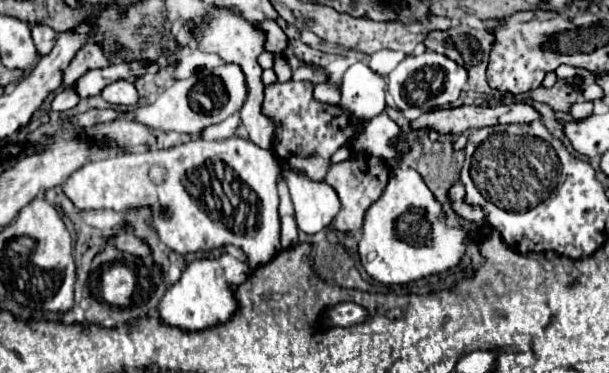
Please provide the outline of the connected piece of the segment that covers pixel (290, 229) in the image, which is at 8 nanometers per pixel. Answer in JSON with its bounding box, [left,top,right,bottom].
[281,216,297,248]

